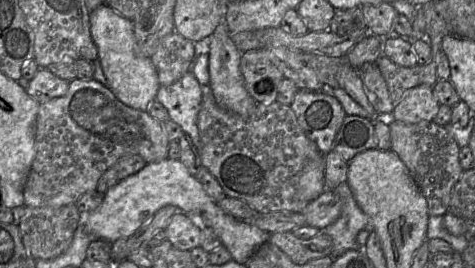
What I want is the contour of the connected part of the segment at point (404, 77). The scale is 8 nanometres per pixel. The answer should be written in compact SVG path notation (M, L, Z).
M438 53L433 56L429 64L413 67L397 65L384 55L375 61L386 81L394 105L397 105L406 92L414 87L433 86L438 81L437 63Z

